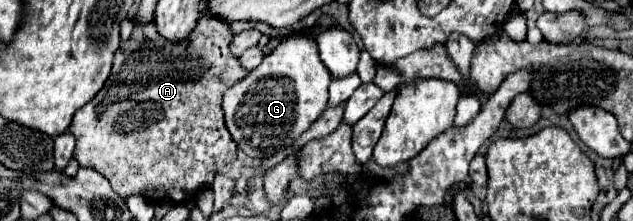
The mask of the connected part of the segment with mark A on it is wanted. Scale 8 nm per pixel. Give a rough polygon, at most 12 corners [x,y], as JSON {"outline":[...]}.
{"outline":[[230,27],[120,45],[76,113],[80,167],[172,205],[238,145],[222,97],[246,77]]}

